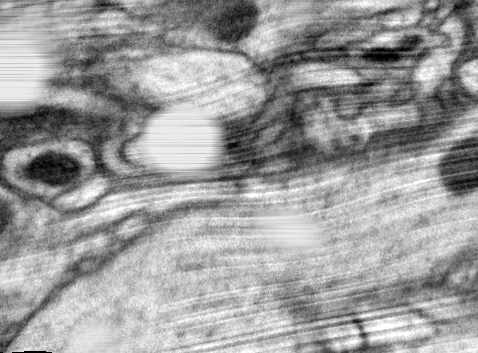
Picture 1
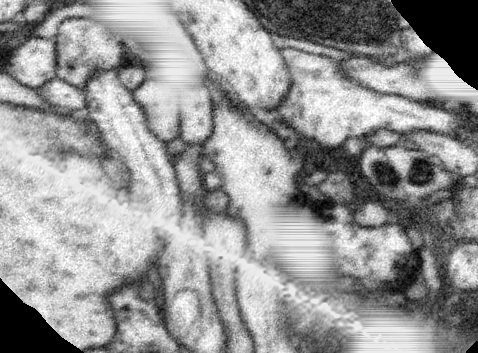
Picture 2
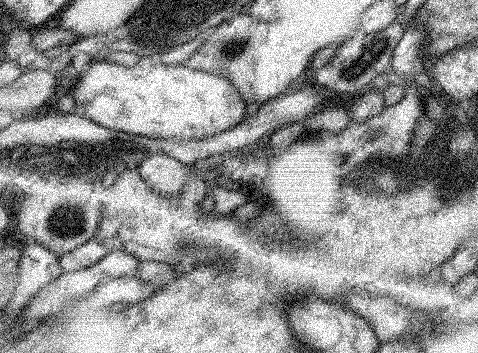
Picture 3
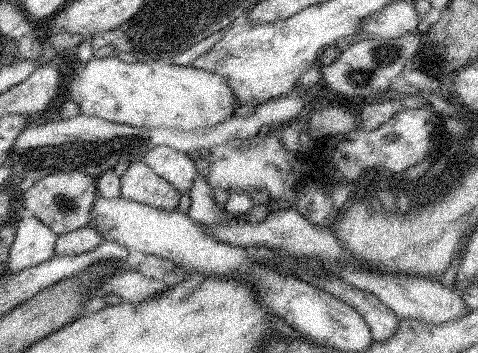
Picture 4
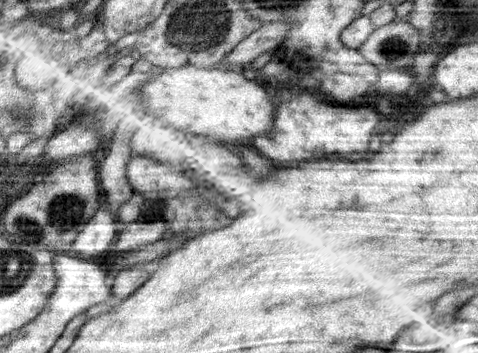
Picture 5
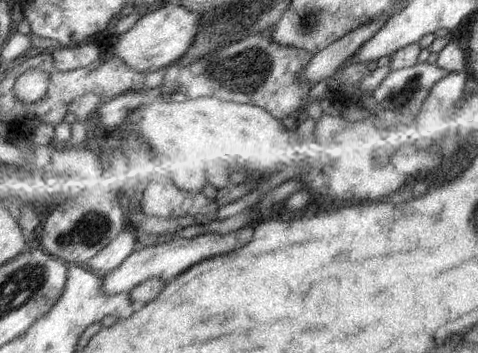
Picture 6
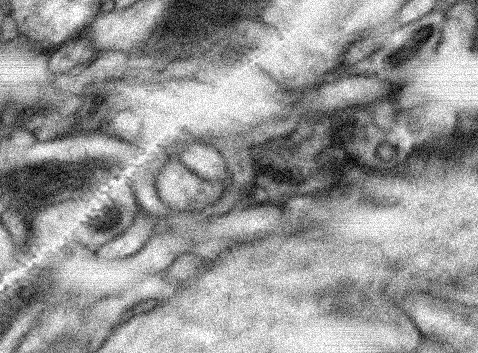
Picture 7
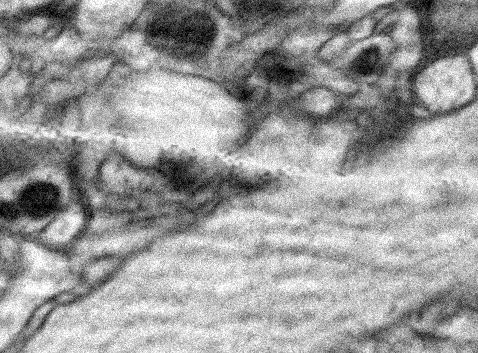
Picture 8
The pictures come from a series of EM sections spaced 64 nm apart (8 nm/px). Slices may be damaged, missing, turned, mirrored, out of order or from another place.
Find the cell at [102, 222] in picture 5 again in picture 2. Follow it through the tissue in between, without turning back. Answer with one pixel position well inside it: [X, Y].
[60, 95]

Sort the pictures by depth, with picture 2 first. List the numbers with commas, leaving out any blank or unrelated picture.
2, 4, 3, 7, 1, 6, 8, 5

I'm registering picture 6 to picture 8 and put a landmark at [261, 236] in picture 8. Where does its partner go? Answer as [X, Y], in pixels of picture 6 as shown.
[301, 263]

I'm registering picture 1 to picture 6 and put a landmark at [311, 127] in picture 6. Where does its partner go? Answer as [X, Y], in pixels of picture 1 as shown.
[290, 69]

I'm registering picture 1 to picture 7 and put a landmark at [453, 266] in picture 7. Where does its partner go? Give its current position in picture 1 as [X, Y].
[403, 267]

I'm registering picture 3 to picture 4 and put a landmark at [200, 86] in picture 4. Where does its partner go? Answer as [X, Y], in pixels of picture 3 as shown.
[202, 89]

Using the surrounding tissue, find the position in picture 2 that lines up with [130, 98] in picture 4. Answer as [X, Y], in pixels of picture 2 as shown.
[215, 29]

